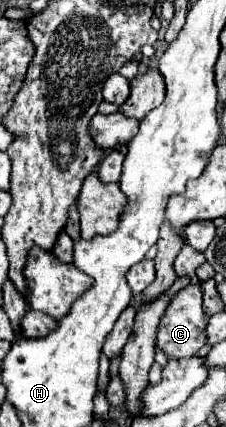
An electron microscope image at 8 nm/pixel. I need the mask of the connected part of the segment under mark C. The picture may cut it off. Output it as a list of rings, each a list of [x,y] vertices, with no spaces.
[[[186,285],[170,299],[170,303],[160,319],[156,347],[162,349],[168,359],[194,357],[200,351],[200,347],[206,345],[206,327],[208,327],[208,315],[202,309],[200,285]]]

